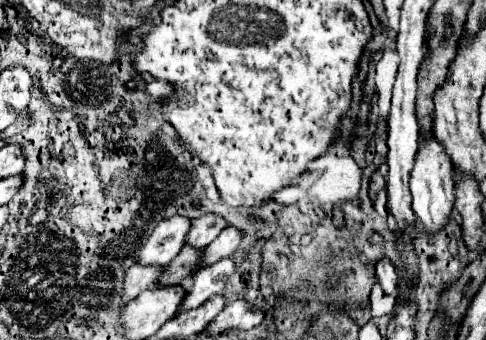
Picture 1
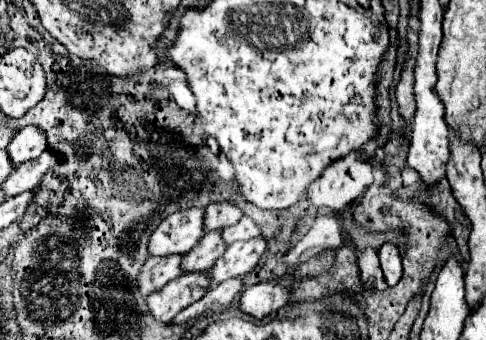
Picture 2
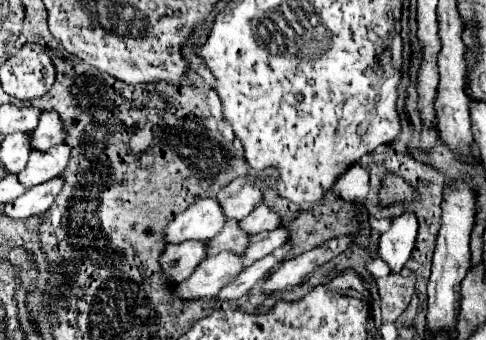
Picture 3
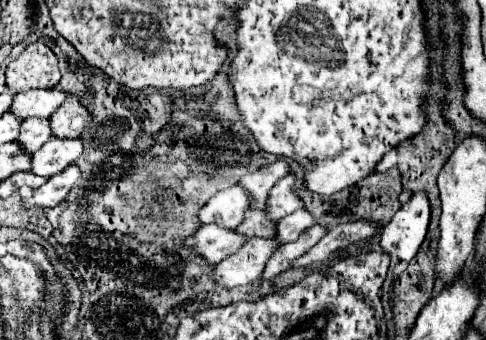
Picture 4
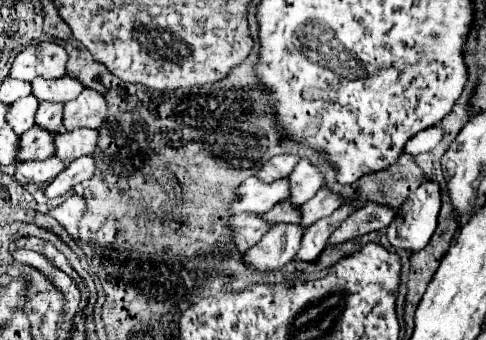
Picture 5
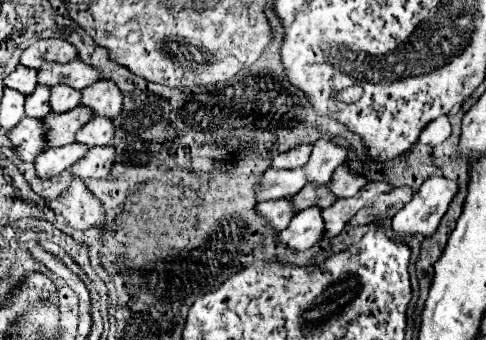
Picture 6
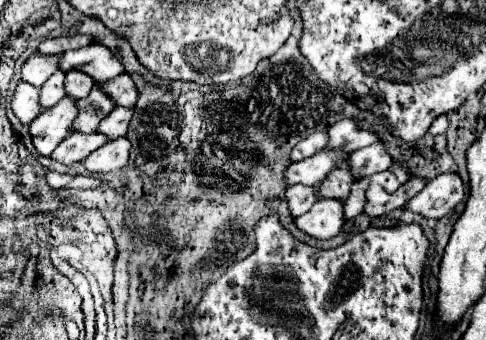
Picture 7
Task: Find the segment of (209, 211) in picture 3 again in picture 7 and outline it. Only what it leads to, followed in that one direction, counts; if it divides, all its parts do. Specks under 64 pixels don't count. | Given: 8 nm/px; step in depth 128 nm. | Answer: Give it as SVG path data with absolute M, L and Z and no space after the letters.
M334 150L334 152L318 152L312 158L306 158L302 162L292 162L286 172L284 172L284 180L288 186L292 184L304 184L304 186L312 186L318 184L320 180L324 180L324 176L340 166L346 166L346 156L342 156L342 152Z

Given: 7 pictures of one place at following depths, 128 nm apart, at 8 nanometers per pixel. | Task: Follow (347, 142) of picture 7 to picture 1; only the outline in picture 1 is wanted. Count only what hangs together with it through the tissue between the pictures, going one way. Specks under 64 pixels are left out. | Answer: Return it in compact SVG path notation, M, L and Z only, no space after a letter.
M226 226L216 240L212 240L212 244L208 244L208 248L204 248L202 256L200 256L200 264L196 268L206 268L208 264L216 264L218 260L230 258L234 254L234 250L240 246L242 236L236 228Z

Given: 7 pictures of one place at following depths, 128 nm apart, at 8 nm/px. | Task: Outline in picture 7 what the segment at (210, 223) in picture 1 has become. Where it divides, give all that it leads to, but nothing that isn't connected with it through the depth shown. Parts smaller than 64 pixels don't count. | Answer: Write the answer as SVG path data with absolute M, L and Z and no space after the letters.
M314 132L312 136L308 136L300 144L296 144L296 148L292 148L290 160L298 162L298 160L304 160L304 158L310 158L316 152L320 152L326 144L328 144L328 134L326 132Z

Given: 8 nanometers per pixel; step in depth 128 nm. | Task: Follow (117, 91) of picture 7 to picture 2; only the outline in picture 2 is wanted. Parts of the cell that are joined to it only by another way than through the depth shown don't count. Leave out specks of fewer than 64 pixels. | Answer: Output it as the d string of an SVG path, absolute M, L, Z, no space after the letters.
M26 126L12 136L6 152L12 160L12 164L22 164L28 160L38 158L46 150L46 136L34 126Z

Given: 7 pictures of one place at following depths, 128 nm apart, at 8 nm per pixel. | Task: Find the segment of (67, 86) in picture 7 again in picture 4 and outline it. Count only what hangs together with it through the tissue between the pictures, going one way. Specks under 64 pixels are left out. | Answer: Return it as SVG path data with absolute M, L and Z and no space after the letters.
M28 118L28 120L24 120L22 126L20 126L20 136L16 138L16 142L18 142L24 150L28 150L28 152L32 154L32 152L36 152L38 148L42 148L48 138L50 138L48 120Z

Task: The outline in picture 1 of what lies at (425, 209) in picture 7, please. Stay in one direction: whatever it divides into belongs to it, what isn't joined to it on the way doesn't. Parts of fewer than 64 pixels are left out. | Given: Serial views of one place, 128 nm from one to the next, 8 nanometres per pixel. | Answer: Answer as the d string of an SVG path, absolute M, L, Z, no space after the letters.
M384 258L384 260L376 262L374 270L376 270L376 280L382 286L384 294L396 296L398 294L398 274L396 274L396 268L392 266L392 262Z

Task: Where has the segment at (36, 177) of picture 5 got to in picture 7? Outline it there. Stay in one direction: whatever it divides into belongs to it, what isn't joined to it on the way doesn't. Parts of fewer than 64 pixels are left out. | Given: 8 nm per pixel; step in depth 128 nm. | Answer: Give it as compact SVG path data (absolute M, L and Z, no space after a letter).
M70 132L52 152L52 160L60 162L64 166L76 164L80 160L84 160L90 152L94 152L96 148L100 148L102 144L106 144L108 138L100 136L98 132L94 134L80 134L80 132Z

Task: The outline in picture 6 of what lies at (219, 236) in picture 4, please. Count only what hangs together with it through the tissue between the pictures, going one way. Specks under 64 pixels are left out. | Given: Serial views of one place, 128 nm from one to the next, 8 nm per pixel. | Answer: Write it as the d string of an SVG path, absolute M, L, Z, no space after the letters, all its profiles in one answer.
M282 198L282 200L270 200L270 202L260 202L256 208L256 214L260 218L266 220L266 226L274 232L282 232L288 222L294 216L294 208L290 198Z

